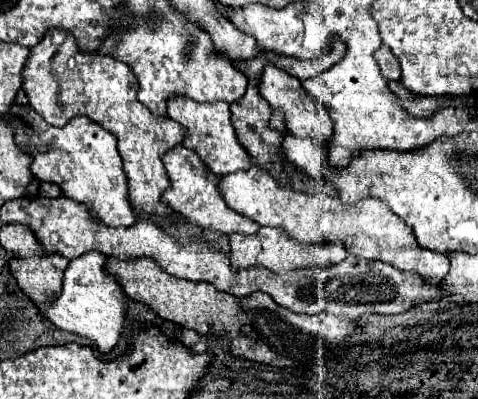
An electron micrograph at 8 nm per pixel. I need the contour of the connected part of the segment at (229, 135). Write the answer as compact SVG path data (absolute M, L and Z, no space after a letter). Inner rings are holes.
M171 96L167 100L167 116L187 128L183 146L195 150L201 156L201 160L209 166L211 172L223 176L223 174L251 168L251 156L237 140L235 128L231 124L231 110L229 110L227 102L199 104L199 102L193 102L191 98L185 98L185 96Z

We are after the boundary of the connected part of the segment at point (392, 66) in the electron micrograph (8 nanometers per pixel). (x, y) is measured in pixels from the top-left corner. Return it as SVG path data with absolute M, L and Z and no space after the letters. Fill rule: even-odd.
M381 46L377 52L375 52L375 60L381 68L381 74L387 78L387 80L399 80L401 76L401 68L399 68L399 60L389 52L389 48Z

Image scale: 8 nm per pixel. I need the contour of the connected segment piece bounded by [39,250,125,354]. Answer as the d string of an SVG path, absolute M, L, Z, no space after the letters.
M97 250L85 252L83 256L71 260L63 274L61 294L55 296L51 302L47 302L45 308L43 306L39 308L41 308L41 314L57 328L69 330L93 340L97 350L107 354L119 342L119 332L125 320L125 294L121 286L115 282L115 278L105 274L103 266L105 266L105 256Z

